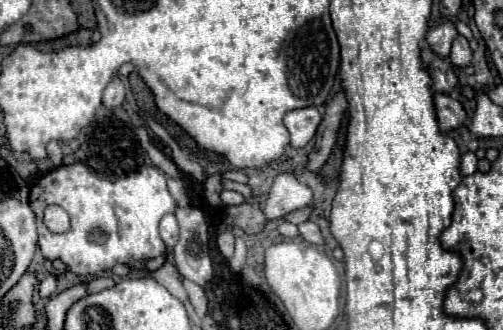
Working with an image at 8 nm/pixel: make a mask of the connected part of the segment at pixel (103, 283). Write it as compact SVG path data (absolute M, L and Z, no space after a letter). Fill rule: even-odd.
M94 277L94 279L90 279L90 283L86 283L86 293L90 295L90 293L98 293L98 291L102 291L102 289L108 289L108 287L112 287L116 281L112 279L112 277Z

